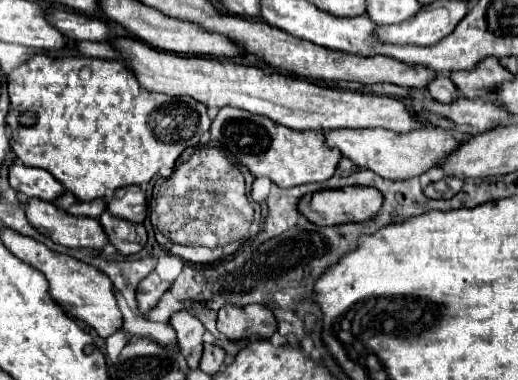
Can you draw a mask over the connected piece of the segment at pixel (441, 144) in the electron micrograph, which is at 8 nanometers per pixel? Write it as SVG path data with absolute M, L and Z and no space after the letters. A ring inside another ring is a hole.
M371 128L371 130L331 130L325 132L325 140L329 146L337 146L343 156L355 162L361 170L373 170L389 180L405 180L413 176L421 176L431 168L441 166L447 154L455 152L459 140L453 138L449 132L441 128L419 128L407 134L389 132L385 128Z

